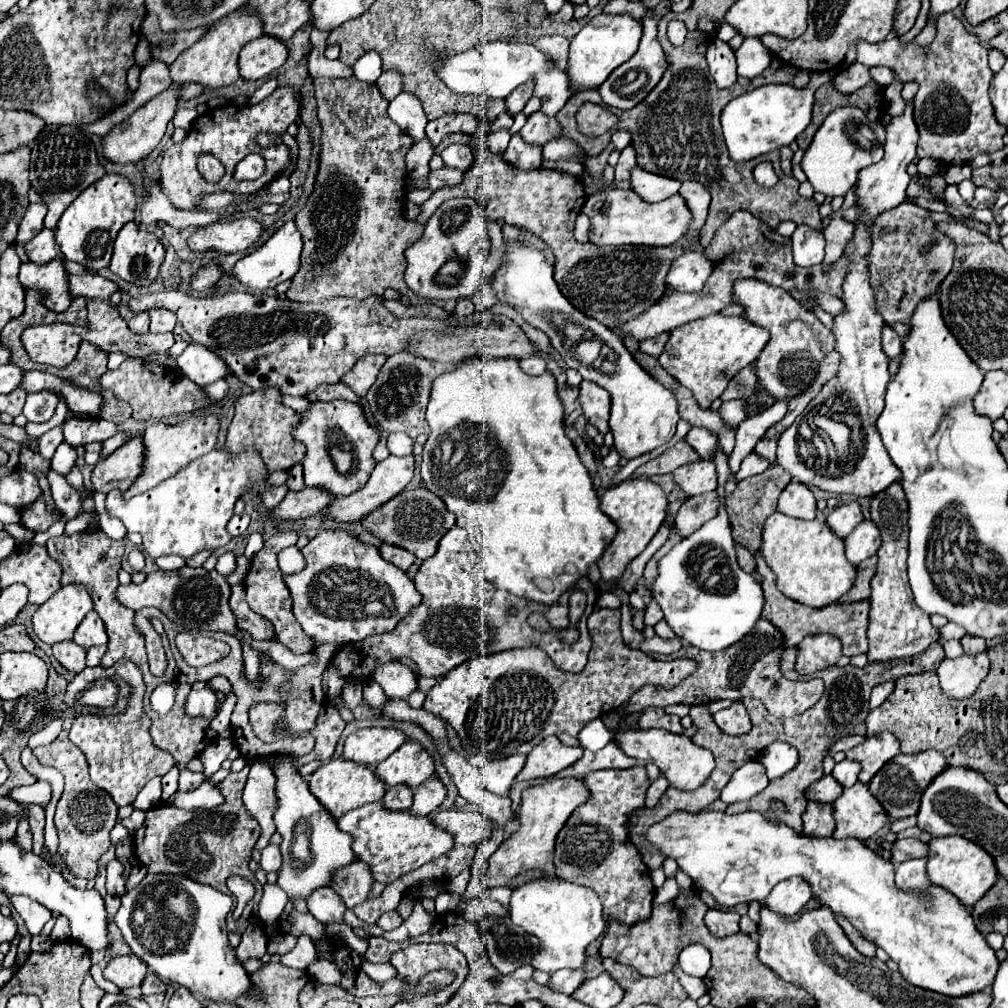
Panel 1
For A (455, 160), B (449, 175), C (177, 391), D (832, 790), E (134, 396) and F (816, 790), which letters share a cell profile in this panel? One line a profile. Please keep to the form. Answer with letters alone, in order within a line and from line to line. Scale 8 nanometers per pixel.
A
B
C E
D F

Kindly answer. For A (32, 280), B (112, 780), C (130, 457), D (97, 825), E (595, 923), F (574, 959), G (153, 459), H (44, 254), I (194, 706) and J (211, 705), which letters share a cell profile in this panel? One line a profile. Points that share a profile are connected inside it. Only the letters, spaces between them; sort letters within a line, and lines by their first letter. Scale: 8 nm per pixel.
A
B
C
D
E F
G
H
I J

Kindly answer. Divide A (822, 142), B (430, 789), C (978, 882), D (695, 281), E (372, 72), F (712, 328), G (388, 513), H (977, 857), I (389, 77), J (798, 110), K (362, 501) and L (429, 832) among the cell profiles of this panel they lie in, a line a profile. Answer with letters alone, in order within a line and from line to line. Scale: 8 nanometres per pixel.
A
B
C H
D
E
F
G
I
J
K
L

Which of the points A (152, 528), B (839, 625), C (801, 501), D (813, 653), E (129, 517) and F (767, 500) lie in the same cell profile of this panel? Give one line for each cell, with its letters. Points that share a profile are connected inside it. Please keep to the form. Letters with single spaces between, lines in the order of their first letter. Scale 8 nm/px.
A E
B
C
D
F

